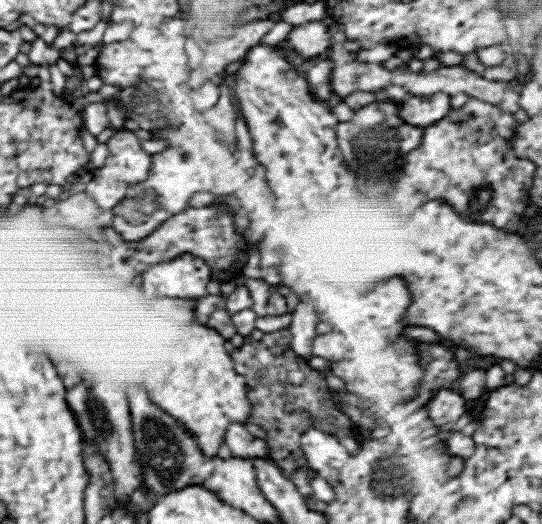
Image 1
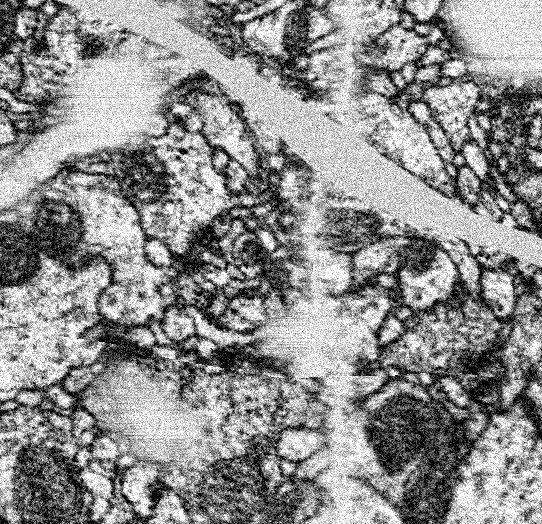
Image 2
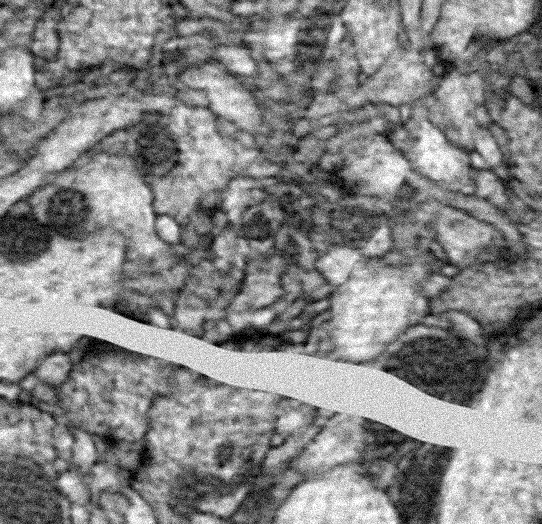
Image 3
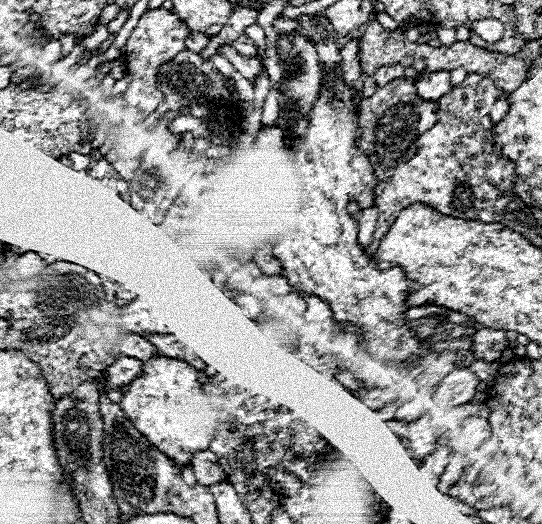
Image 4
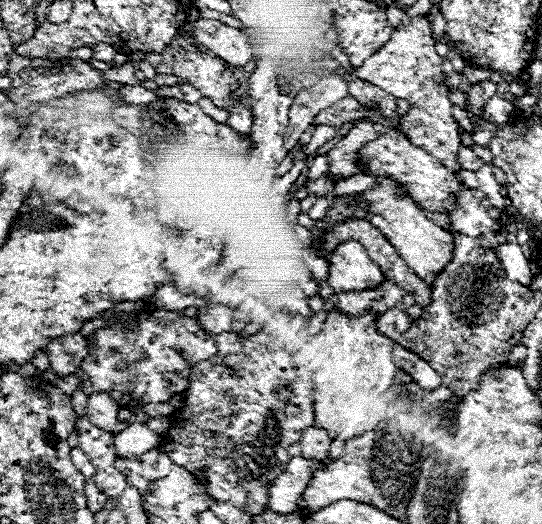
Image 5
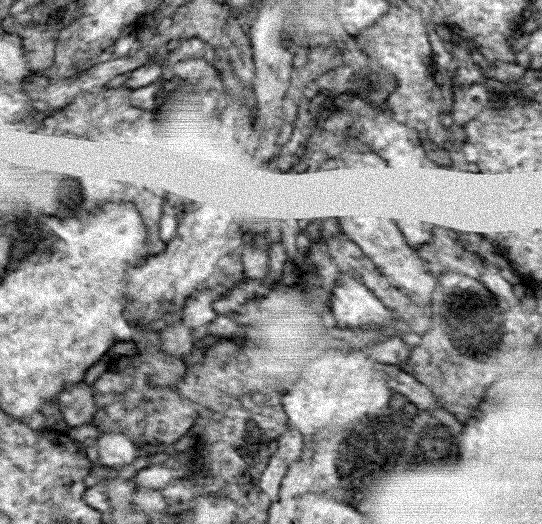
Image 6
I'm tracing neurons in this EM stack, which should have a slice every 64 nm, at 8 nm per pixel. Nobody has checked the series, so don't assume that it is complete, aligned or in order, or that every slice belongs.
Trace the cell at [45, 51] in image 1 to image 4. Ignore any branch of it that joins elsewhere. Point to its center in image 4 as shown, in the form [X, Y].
[50, 50]

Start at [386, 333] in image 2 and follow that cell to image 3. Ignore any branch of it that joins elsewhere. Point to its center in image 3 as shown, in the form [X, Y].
[437, 283]

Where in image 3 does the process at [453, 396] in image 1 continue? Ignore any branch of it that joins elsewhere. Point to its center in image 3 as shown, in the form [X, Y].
[84, 454]

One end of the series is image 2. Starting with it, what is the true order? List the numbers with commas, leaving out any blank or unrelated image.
2, 3, 5, 6, 4, 1

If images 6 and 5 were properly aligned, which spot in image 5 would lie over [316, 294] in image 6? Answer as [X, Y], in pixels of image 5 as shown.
[316, 264]

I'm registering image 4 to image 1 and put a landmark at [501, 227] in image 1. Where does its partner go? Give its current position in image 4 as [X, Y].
[488, 218]

